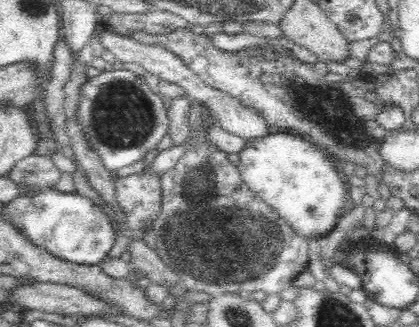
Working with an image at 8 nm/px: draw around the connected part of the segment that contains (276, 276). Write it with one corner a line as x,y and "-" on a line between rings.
189,98
189,105
189,133
188,139
186,143
184,143
184,151
182,151
182,156
172,166
172,169
163,172
164,177
162,177
162,184
164,185
162,185
162,188
164,188
164,201
162,201
162,209
159,218
152,227
155,244
154,250
162,262
176,272
179,281
188,290
202,291
203,293
209,293
213,296
224,292
244,291
248,293
256,290
262,290
269,296
273,294
277,295
281,289
284,289
284,287
288,285
288,281
291,278
307,267
308,240
301,239
300,236
296,236
296,234
292,233
292,228
288,227
288,224
282,219
282,216
268,204
261,202
261,200
252,193
241,177
237,165
228,160
228,153
225,153
223,149
219,149
215,142
211,141
212,129
220,127
220,122
218,122
218,118
216,118
216,111
195,98

